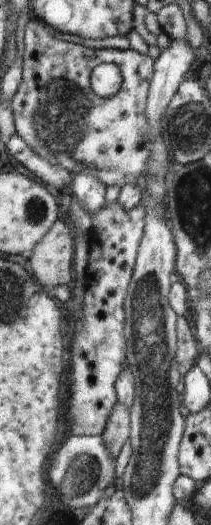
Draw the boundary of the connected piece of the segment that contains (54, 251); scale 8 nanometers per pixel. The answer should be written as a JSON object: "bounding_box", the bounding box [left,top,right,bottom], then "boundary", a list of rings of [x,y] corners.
{"bounding_box":[28,219,74,288],"boundary":[[[57,219],[47,234],[28,254],[29,266],[38,284],[55,288],[71,285],[74,262],[74,244],[71,230]]]}

